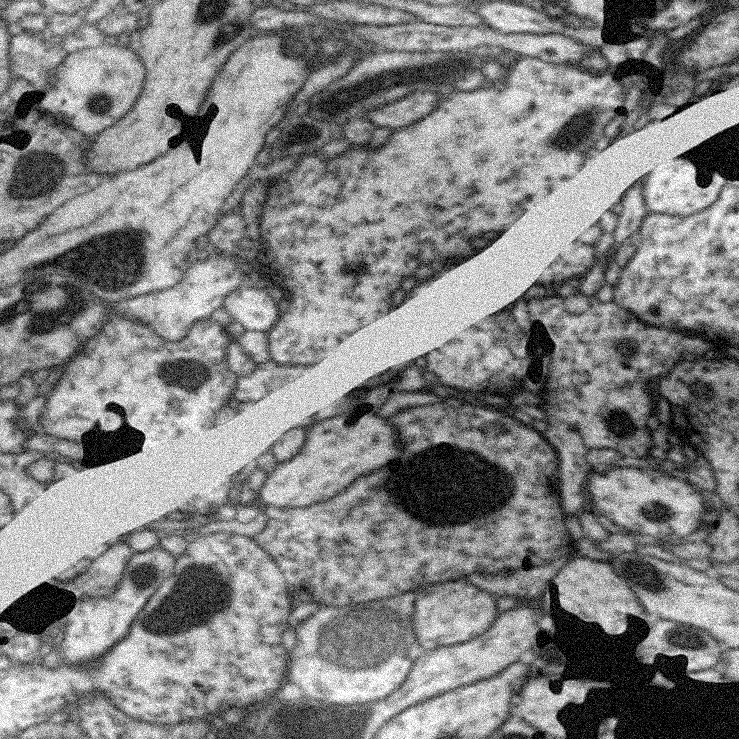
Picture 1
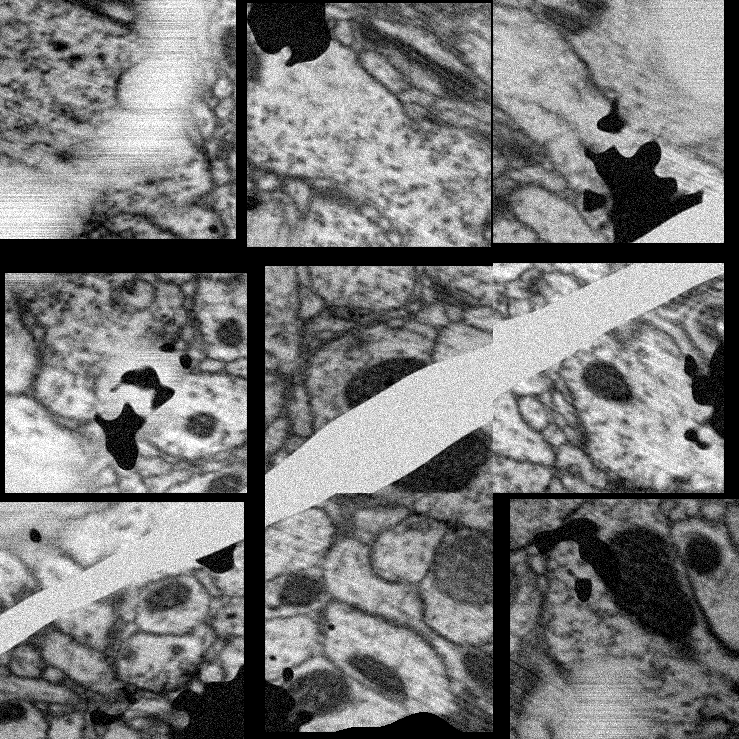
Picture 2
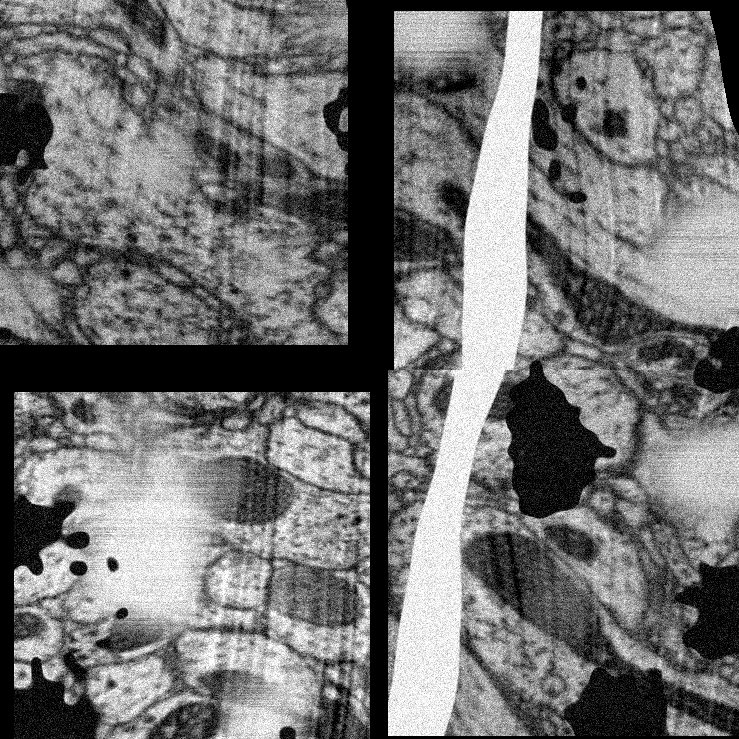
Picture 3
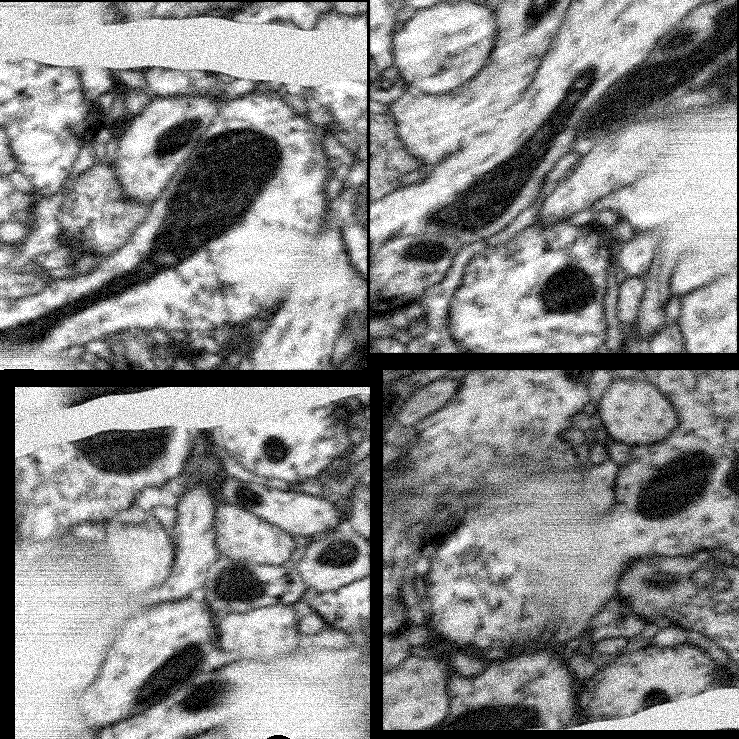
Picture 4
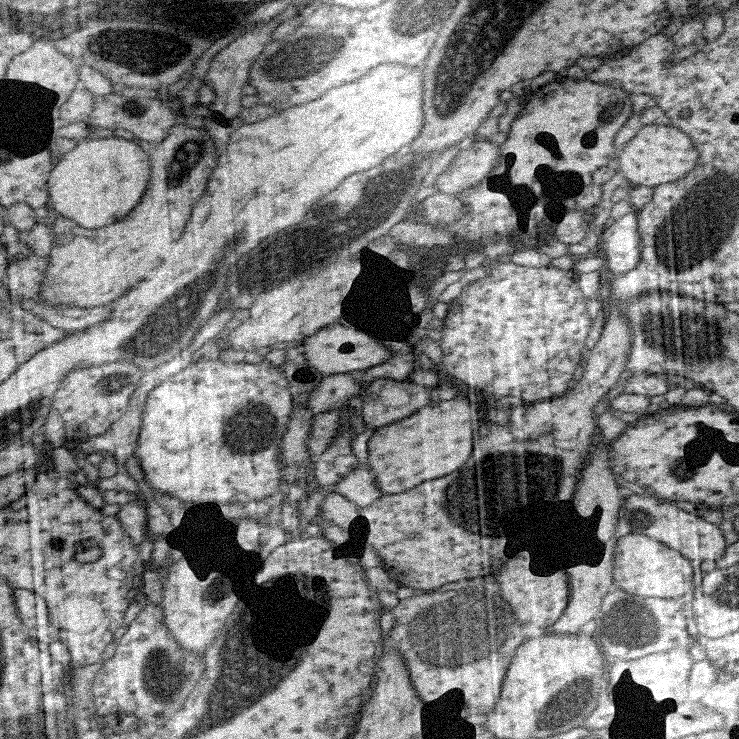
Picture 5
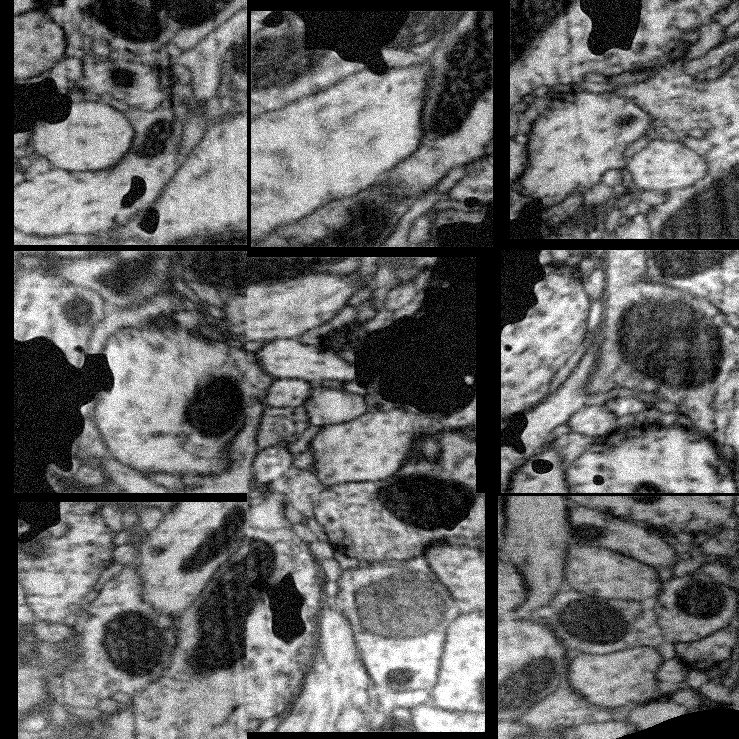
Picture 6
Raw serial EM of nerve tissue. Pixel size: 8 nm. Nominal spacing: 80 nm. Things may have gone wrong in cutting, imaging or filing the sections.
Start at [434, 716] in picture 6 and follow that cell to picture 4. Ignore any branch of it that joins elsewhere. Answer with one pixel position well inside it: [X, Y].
[210, 700]

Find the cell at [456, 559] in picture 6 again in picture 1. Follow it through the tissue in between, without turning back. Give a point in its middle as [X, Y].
[449, 614]

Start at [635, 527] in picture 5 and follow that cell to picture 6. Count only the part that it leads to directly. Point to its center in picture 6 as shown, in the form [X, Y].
[595, 528]

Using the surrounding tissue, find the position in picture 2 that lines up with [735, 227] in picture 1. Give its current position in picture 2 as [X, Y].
[90, 127]

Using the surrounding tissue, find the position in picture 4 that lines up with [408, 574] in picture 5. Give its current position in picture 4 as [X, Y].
[28, 510]

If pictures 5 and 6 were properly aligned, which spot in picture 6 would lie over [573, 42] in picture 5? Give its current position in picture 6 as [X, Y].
[586, 57]

